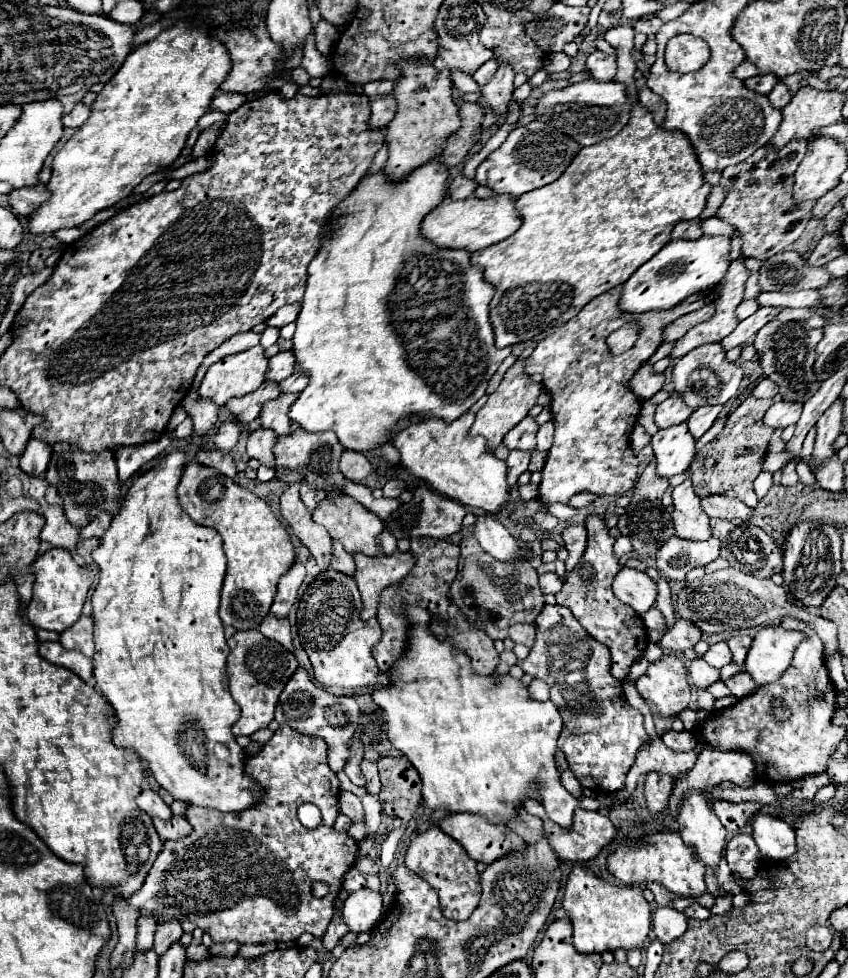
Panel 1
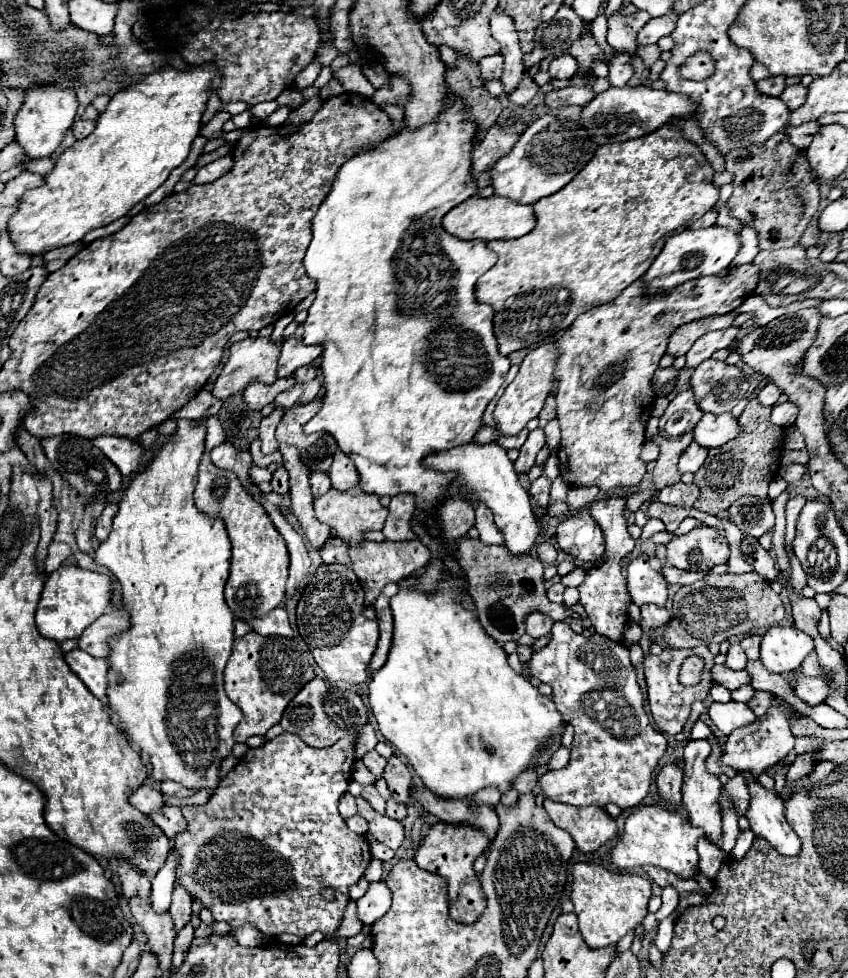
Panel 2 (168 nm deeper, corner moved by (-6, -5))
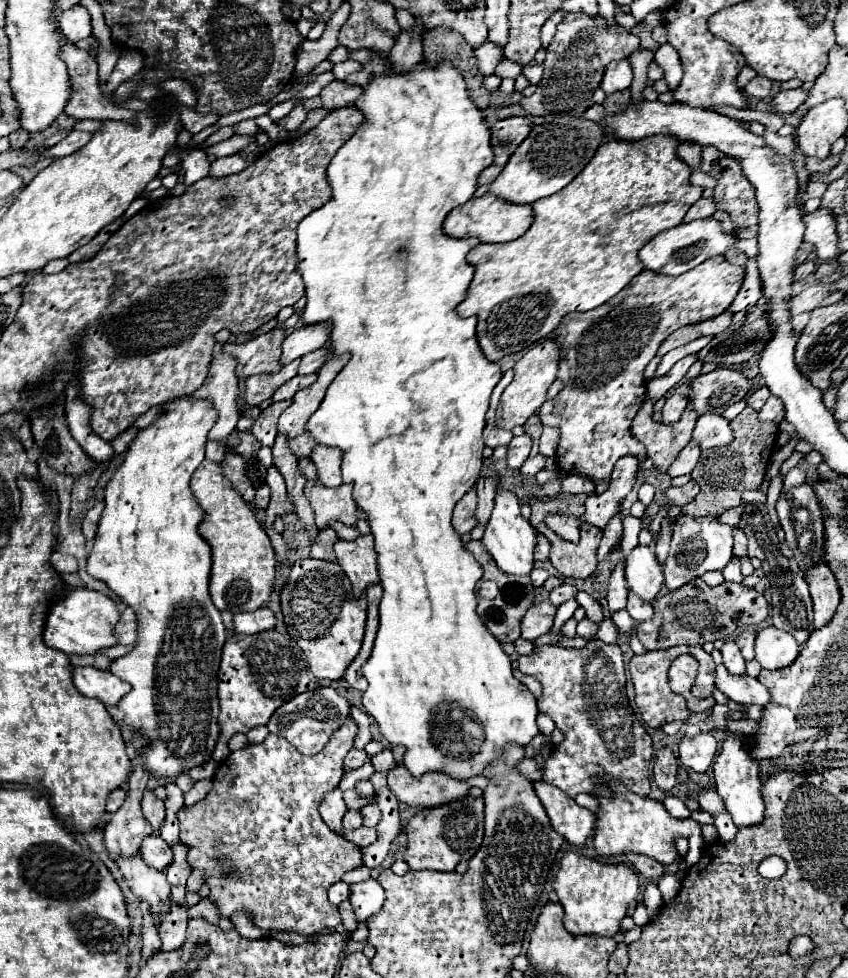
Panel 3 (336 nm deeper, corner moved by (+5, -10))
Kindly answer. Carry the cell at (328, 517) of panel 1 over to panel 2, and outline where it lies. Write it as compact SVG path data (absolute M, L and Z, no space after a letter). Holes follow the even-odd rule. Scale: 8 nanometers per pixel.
M354 486L344 492L330 488L326 494L314 498L314 510L316 510L318 520L328 524L330 528L334 528L338 532L338 536L342 540L346 540L350 546L358 546L364 540L364 532L382 530L386 516L388 516L388 508L384 508L380 504L378 496L364 494L364 490L360 486Z

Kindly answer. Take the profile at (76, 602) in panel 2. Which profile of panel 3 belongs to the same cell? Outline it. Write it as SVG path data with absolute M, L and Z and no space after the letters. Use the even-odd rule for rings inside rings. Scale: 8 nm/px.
M77 587L65 591L57 601L49 605L45 615L45 629L43 641L47 647L59 649L63 653L77 653L77 655L91 655L101 647L111 647L115 643L111 629L119 619L117 605L103 595L101 591L89 587Z

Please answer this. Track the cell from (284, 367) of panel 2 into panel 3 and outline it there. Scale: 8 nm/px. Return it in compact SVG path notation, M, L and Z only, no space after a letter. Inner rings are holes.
M299 327L287 333L283 341L283 355L281 365L291 363L311 351L321 349L329 341L329 327Z

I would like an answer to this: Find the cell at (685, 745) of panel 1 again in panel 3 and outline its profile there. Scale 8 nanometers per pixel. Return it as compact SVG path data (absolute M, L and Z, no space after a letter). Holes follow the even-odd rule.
M699 733L697 737L683 737L679 745L679 765L685 771L707 771L715 761L717 741L711 733Z

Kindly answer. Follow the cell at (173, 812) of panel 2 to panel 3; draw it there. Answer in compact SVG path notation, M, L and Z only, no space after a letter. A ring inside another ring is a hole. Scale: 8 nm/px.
M147 791L143 795L143 801L141 801L141 811L143 811L143 817L151 823L153 831L157 833L161 829L161 825L165 823L165 805L163 805L163 801Z

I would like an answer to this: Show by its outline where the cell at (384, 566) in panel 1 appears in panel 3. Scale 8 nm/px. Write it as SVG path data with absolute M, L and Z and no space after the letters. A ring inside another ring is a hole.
M361 535L355 541L339 539L335 543L337 563L353 585L353 595L361 597L367 587L379 583L377 553L373 547L373 535Z

